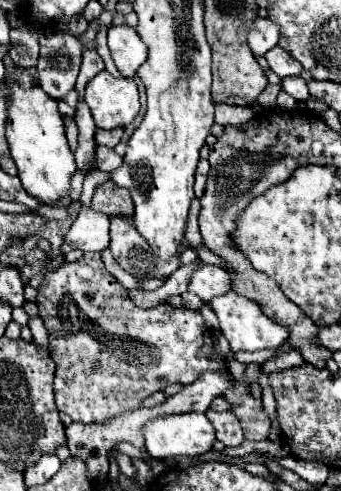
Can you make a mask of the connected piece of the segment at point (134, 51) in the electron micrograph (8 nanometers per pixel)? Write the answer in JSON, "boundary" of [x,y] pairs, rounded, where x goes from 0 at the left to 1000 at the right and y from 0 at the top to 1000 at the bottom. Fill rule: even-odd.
{"boundary":[[[361,49],[355,53],[326,53],[320,69],[314,69],[314,81],[320,81],[326,118],[343,134],[343,143],[361,155],[390,159],[402,138],[431,118],[431,94],[419,90],[419,81],[396,65],[396,57],[361,53]]]}

